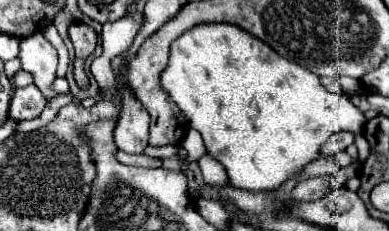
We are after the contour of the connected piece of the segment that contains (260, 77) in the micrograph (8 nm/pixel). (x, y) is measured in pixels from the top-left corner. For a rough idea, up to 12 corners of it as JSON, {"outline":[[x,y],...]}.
{"outline":[[228,26],[170,46],[160,84],[230,184],[276,190],[348,96]]}

